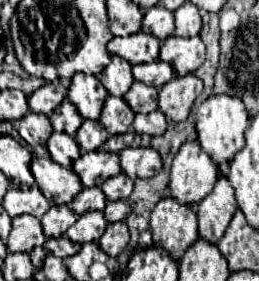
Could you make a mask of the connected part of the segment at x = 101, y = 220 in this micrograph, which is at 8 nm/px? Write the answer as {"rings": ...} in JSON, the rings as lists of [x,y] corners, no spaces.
{"rings":[[[87,211],[77,217],[77,221],[67,229],[67,237],[73,243],[97,241],[107,227],[107,221],[101,211]]]}

